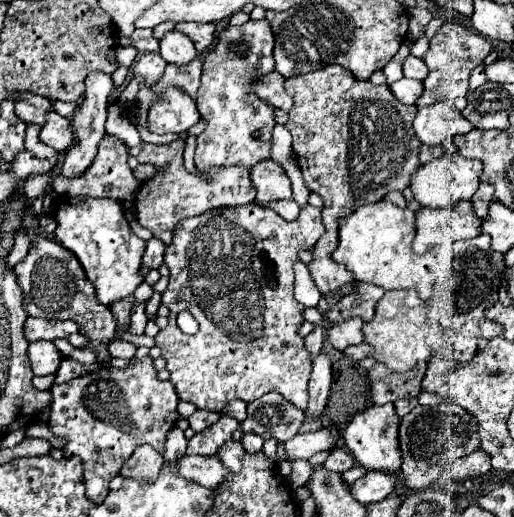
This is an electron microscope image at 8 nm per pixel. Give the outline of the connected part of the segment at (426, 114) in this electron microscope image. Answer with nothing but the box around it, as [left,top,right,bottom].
[413,102,473,146]

